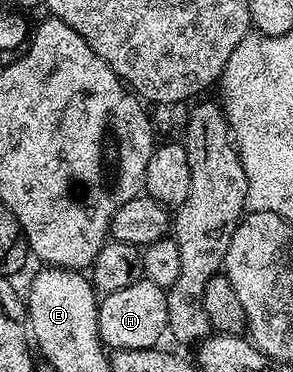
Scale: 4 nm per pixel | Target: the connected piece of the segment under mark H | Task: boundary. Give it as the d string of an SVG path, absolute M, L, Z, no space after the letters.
M140 281L130 284L130 288L121 288L118 292L103 295L98 302L98 332L105 347L114 350L150 350L157 345L160 337L165 337L168 328L168 295L165 290L158 288L158 284Z

